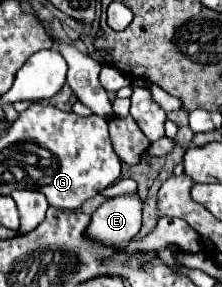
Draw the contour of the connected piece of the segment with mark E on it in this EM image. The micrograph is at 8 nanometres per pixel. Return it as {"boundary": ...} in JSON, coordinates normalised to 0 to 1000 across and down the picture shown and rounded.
{"boundary":[[[545,679],[473,700],[392,784],[383,826],[410,847],[536,861],[590,840],[635,798],[635,693],[626,679]]]}

